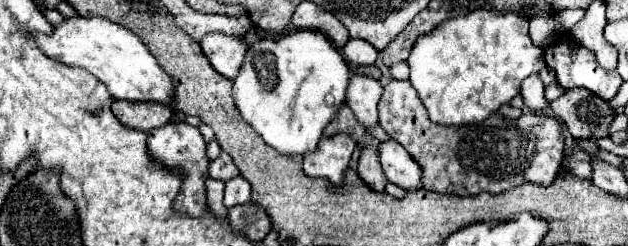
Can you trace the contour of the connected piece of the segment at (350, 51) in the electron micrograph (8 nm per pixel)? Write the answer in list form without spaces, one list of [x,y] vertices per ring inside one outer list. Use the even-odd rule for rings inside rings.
[[[349,40],[345,46],[343,46],[343,54],[349,62],[357,64],[357,66],[369,66],[369,64],[375,64],[375,58],[377,58],[377,50],[365,42],[365,40]]]

